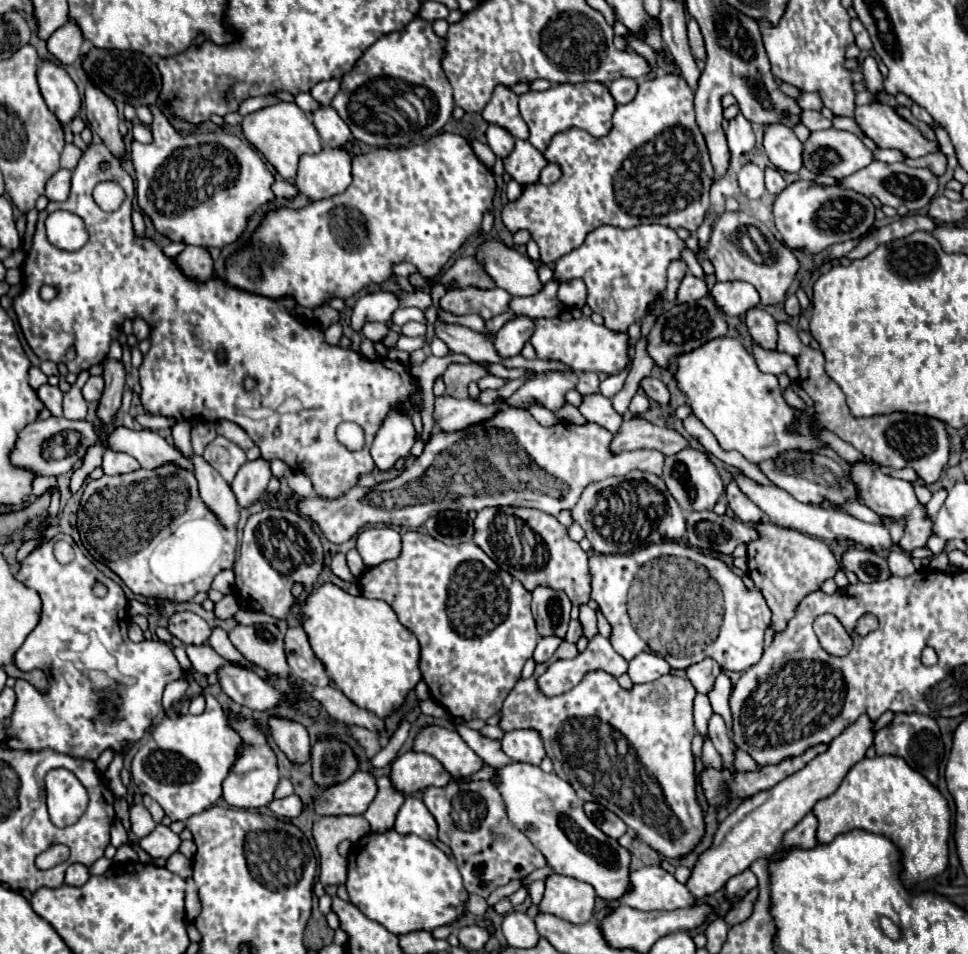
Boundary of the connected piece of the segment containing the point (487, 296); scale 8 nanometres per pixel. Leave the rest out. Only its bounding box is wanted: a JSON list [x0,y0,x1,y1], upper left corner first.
[440,285,510,321]

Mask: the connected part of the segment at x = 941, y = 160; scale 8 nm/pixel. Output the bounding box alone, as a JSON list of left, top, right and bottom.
[904,153,946,177]

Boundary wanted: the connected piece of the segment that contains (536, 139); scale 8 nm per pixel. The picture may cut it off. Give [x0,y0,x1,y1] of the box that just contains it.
[520,83,616,151]

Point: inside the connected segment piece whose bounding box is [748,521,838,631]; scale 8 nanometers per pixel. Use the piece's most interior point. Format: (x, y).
(785, 564)

